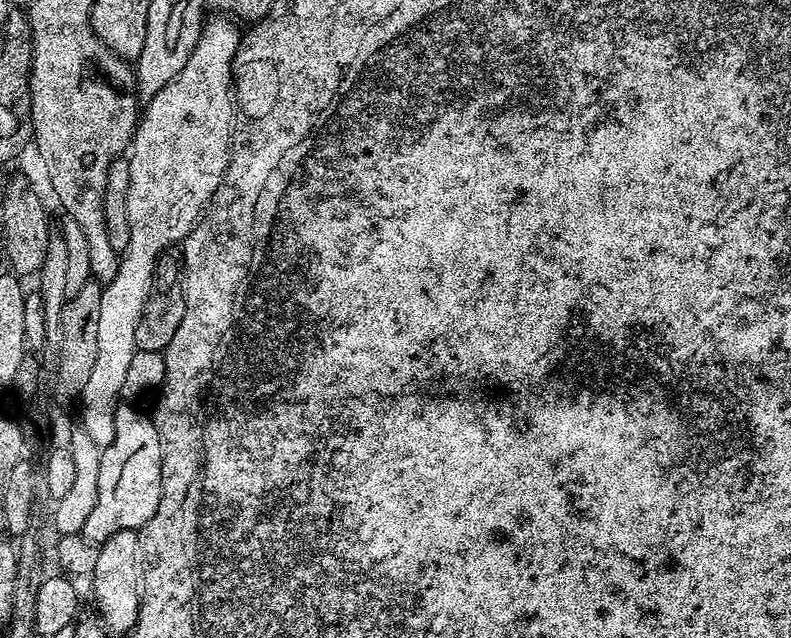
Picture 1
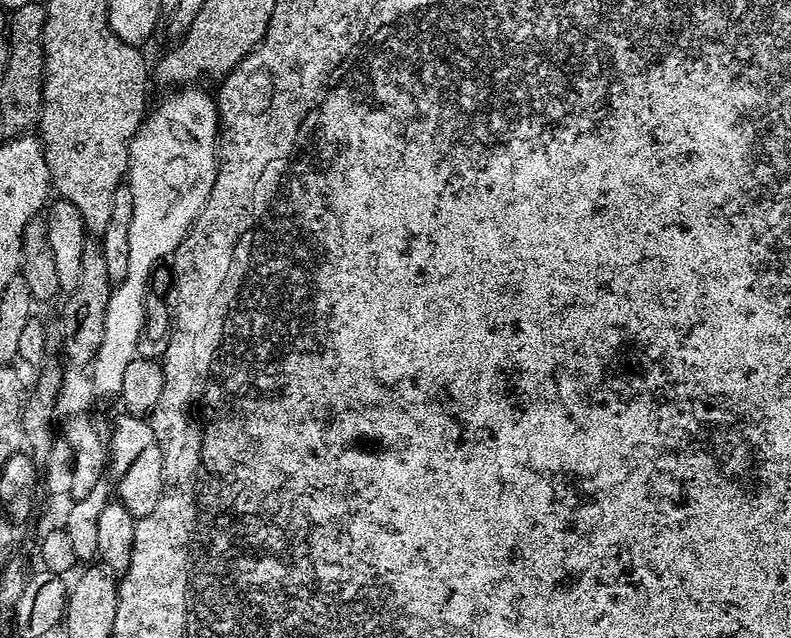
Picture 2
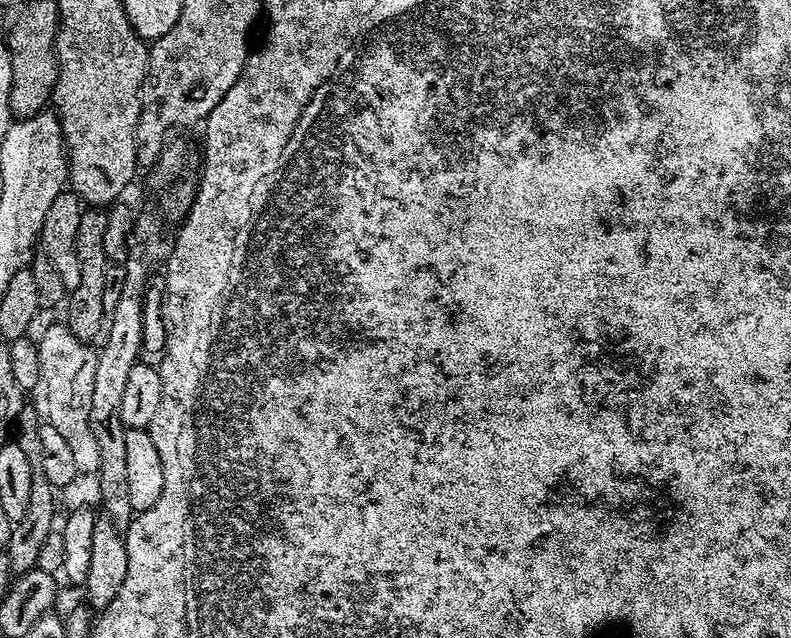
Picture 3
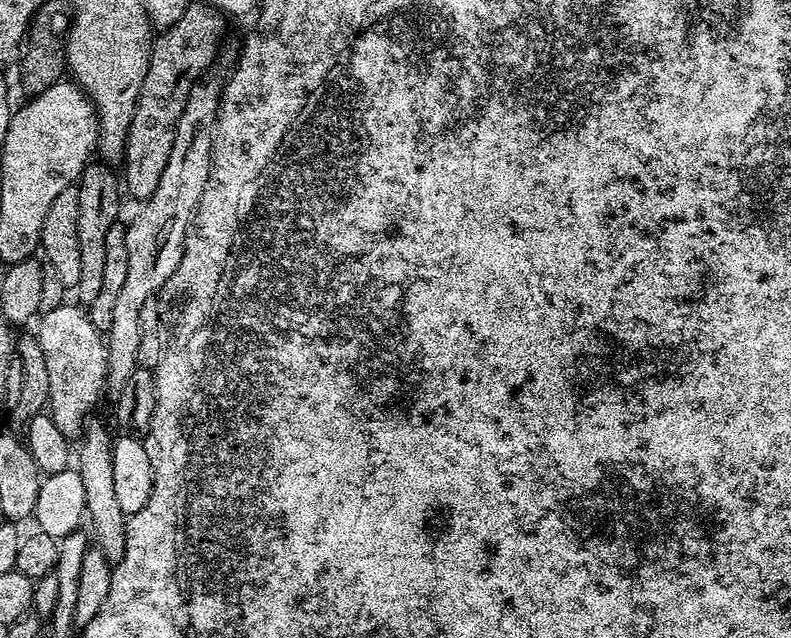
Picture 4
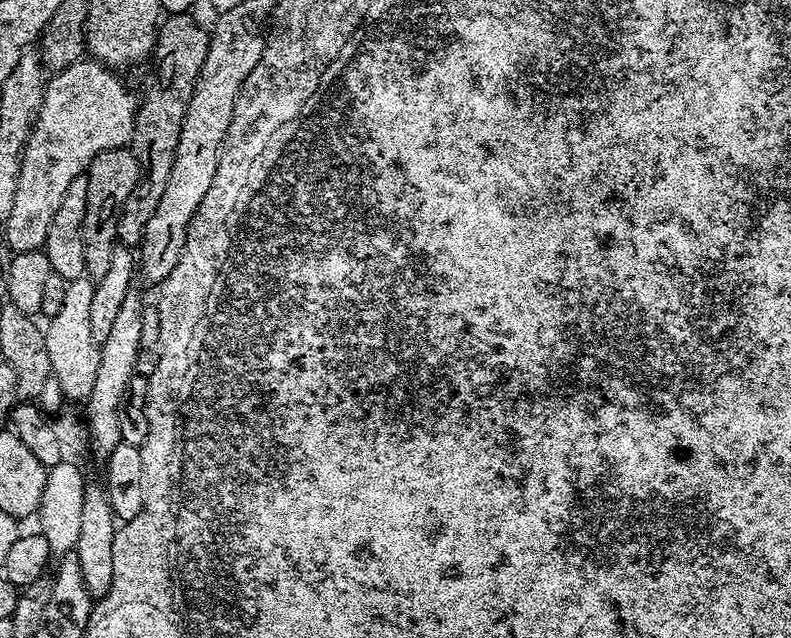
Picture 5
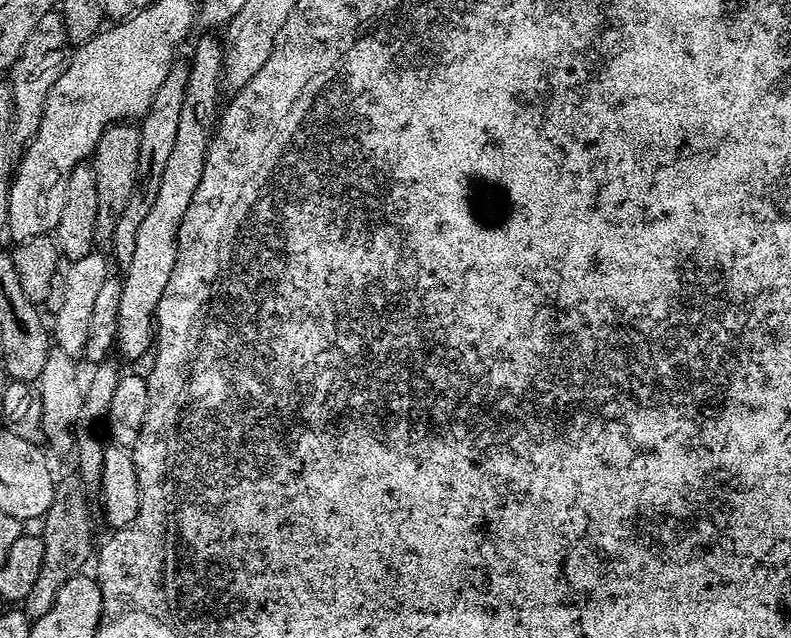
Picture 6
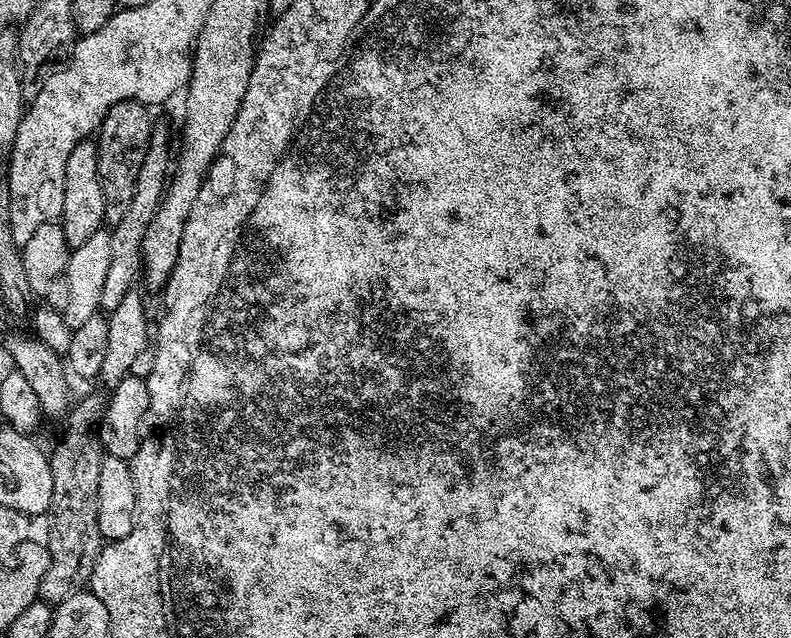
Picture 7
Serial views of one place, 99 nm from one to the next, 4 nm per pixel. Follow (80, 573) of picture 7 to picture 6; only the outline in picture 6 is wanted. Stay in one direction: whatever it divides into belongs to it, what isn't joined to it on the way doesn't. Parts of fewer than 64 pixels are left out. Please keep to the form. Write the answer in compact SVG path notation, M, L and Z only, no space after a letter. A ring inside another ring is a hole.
M79 479L60 480L54 502L50 510L42 517L44 532L44 561L42 571L38 573L38 579L34 581L34 587L30 594L22 601L24 613L33 620L42 618L50 606L54 606L54 598L58 598L58 590L71 578L81 571L84 563L91 561L94 556L94 544L92 548L92 512L88 509L88 500L84 497L86 488Z

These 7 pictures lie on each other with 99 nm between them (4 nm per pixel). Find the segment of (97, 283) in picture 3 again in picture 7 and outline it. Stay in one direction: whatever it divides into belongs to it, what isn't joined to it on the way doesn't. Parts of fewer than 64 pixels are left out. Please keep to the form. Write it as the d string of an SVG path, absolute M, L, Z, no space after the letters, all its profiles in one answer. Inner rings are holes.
M123 100L106 114L99 126L98 139L98 174L102 182L102 198L106 198L105 225L111 226L122 222L130 201L134 199L134 184L138 182L138 170L142 167L142 158L146 158L146 146L150 144L150 134L154 121L149 105L139 104L136 100Z

